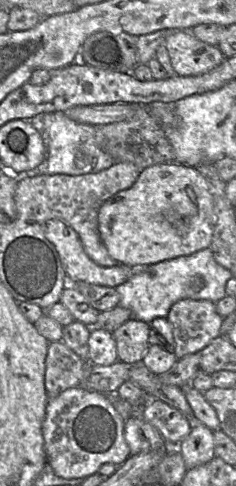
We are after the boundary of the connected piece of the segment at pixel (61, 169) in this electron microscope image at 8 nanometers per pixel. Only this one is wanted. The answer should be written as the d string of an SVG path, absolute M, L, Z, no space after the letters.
M64 113L42 114L33 118L31 122L39 126L46 145L46 159L43 161L43 172L46 175L93 174L116 164L114 159L96 142L96 127L98 126L76 123Z

